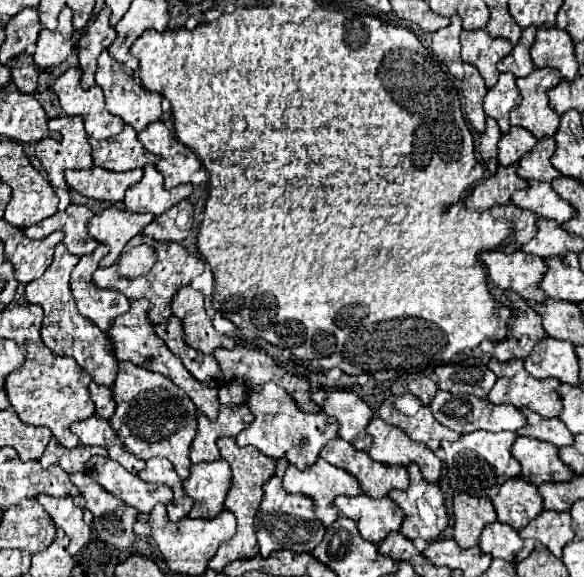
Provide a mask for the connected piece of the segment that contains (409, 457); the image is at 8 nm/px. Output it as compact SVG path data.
M374 417L370 421L368 433L374 439L372 447L368 449L368 455L374 461L388 465L402 465L402 467L416 463L422 471L422 477L428 483L436 483L440 479L442 461L430 449L426 449L424 443L412 441L402 429L392 427L380 417Z

